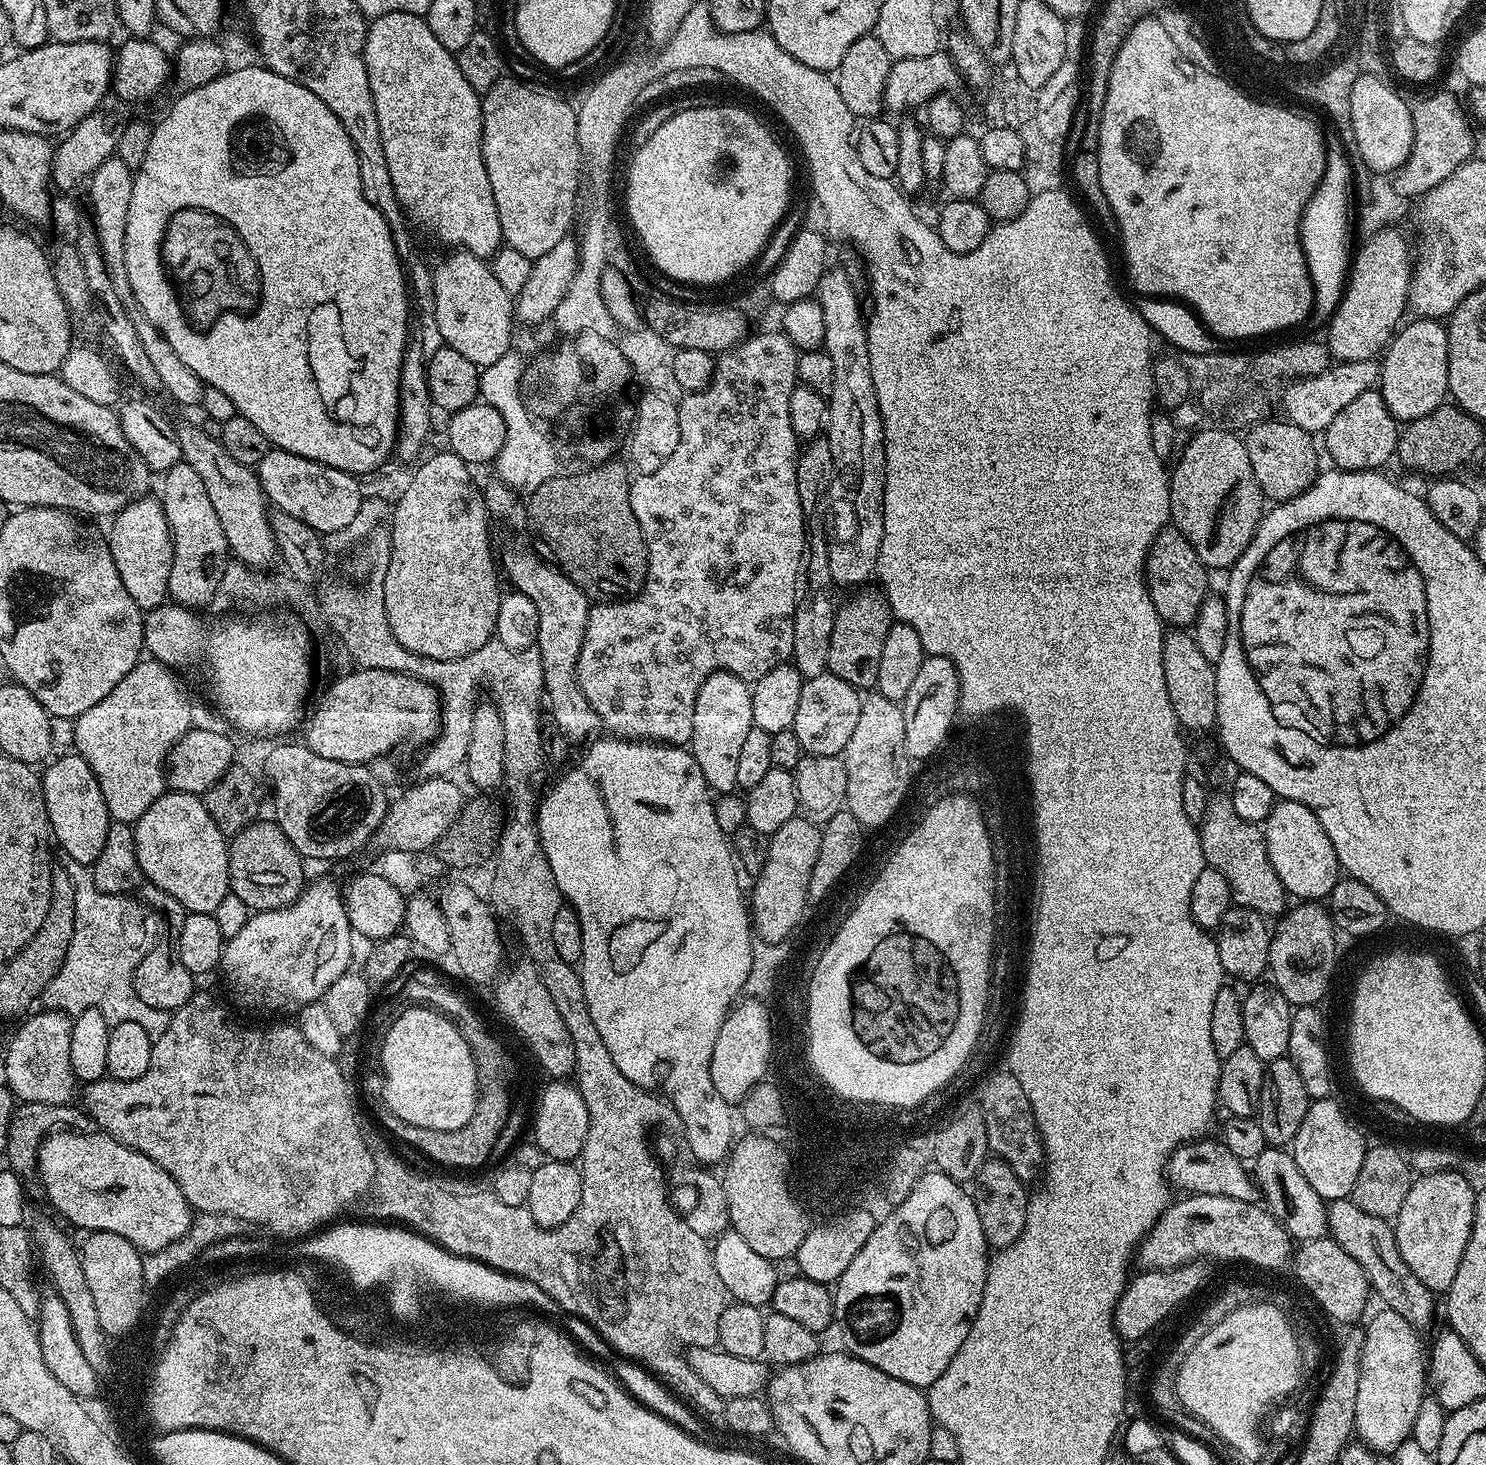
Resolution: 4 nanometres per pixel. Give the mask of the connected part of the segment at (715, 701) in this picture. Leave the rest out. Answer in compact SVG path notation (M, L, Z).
M712 672L698 698L694 702L694 730L690 751L709 789L716 794L732 794L737 791L738 757L746 734L750 734L752 723L752 689L749 681L738 678L732 672Z

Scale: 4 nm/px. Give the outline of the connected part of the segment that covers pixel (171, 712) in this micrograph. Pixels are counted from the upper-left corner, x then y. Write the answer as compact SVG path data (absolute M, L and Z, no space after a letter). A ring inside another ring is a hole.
M142 658L134 666L134 670L130 670L130 674L126 674L126 678L122 678L122 682L118 682L118 686L114 686L114 690L110 694L106 694L106 698L102 698L102 702L98 702L98 706L90 706L90 710L86 710L86 714L75 717L74 723L71 725L71 727L73 726L72 740L76 743L75 755L82 757L90 766L90 770L94 770L94 778L98 778L98 786L102 786L102 798L106 798L108 815L115 823L135 825L136 820L142 818L142 814L146 814L146 810L150 810L150 806L154 806L154 802L166 790L166 765L172 747L194 727L192 704L180 689L176 675L177 673L173 669L169 668L167 664L160 663L159 660Z

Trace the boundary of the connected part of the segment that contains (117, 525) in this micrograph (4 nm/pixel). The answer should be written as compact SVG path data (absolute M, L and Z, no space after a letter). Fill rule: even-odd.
M145 494L139 500L132 500L121 512L111 517L112 536L107 537L110 554L114 558L114 566L118 566L118 574L122 574L122 583L130 593L130 598L142 610L157 608L169 599L168 579L172 565L172 535L166 522L164 506L155 495Z

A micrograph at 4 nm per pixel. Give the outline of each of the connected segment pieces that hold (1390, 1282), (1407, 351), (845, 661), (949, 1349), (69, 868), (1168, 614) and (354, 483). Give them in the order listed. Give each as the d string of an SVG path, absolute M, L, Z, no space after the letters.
M1351 1198L1333 1200L1328 1204L1328 1236L1336 1240L1338 1246L1342 1246L1342 1250L1346 1250L1346 1254L1350 1254L1350 1258L1354 1258L1354 1262L1358 1262L1358 1266L1362 1266L1371 1291L1375 1295L1376 1292L1380 1295L1380 1300L1384 1303L1381 1305L1387 1311L1402 1314L1402 1318L1406 1318L1406 1322L1410 1322L1410 1326L1414 1329L1423 1330L1423 1328L1431 1326L1432 1319L1436 1316L1437 1297L1426 1286L1422 1286L1422 1282L1418 1282L1418 1278L1414 1278L1414 1270L1410 1270L1410 1266L1406 1266L1402 1254L1398 1254L1396 1230L1389 1221L1374 1218L1374 1214L1366 1214L1366 1210L1362 1210L1362 1206L1355 1204Z
M1410 320L1393 335L1380 364L1378 391L1397 422L1430 414L1448 396L1448 329L1440 320Z
M876 586L861 587L849 596L852 597L845 602L844 608L842 604L836 610L834 630L830 634L827 671L842 678L842 682L850 682L850 686L857 690L872 690L878 682L878 662L882 662L882 646L886 646L886 634L894 623L892 607L883 591Z
M925 1171L906 1202L895 1205L893 1212L877 1223L874 1234L866 1238L866 1246L846 1266L846 1274L836 1281L832 1292L834 1324L840 1327L843 1347L862 1362L882 1370L882 1374L921 1390L942 1378L942 1370L962 1350L986 1290L990 1249L982 1222L978 1222L976 1201L964 1191L946 1174Z
M64 856L62 866L70 874L70 882L74 882L74 934L60 971L46 986L43 1007L65 1014L97 1008L102 1010L109 1025L138 1022L146 1034L153 1038L160 1036L168 1029L169 1013L146 1006L134 986L136 967L157 939L155 930L148 928L143 910L128 894L115 896L98 890L89 865Z
M1169 526L1156 536L1148 552L1148 563L1144 565L1144 575L1148 582L1148 593L1165 625L1176 630L1184 630L1195 624L1196 615L1202 602L1210 595L1208 588L1209 569L1194 554L1194 546L1174 526Z
M275 446L269 447L266 458L255 465L254 471L273 509L301 519L318 534L337 532L350 526L354 514L358 514L360 509L361 481L351 472L334 470L330 466L319 464L310 458L302 458L298 454L290 454Z

